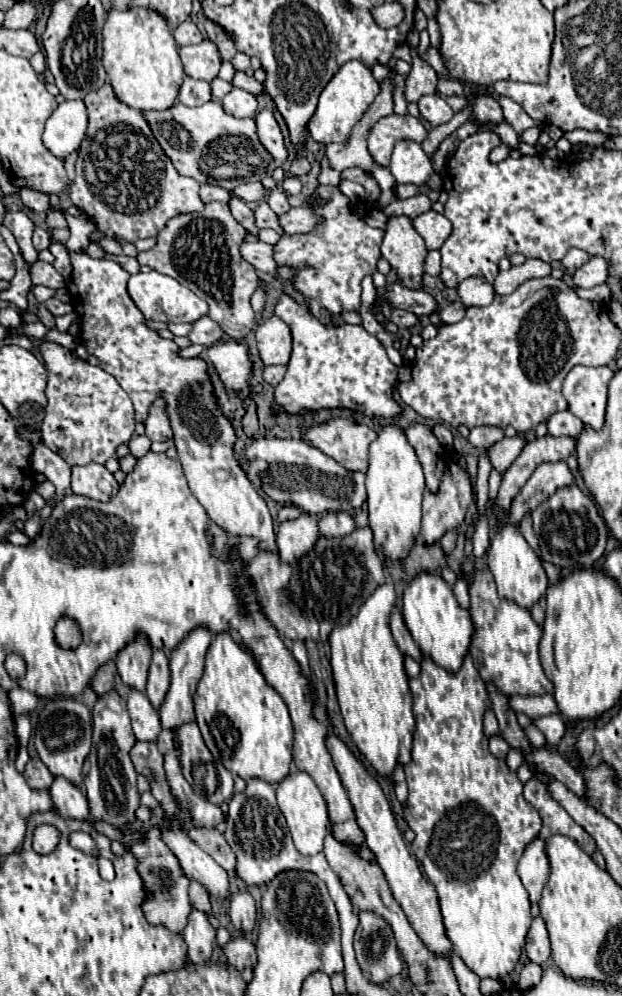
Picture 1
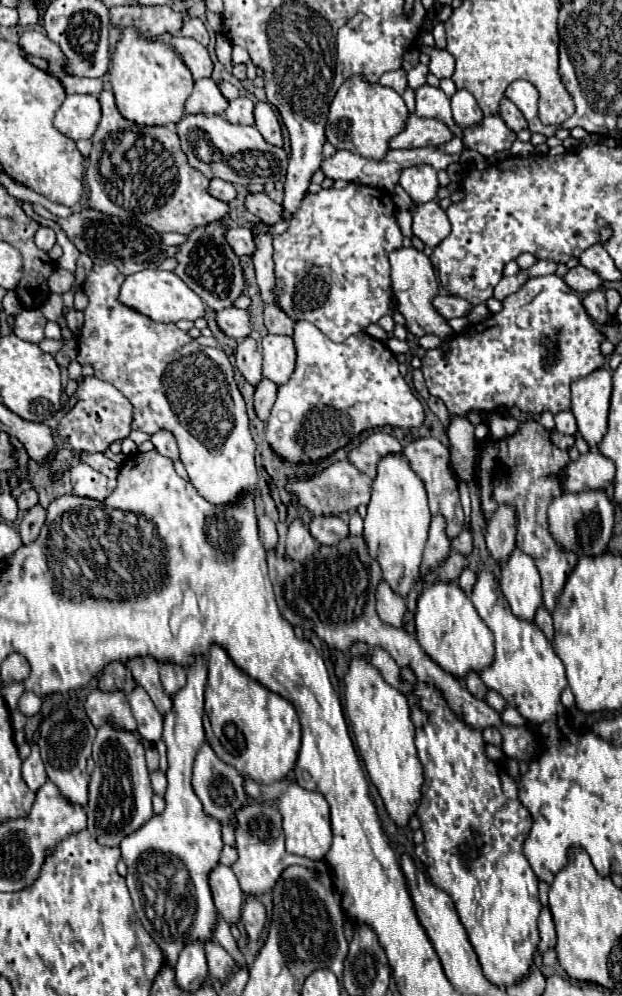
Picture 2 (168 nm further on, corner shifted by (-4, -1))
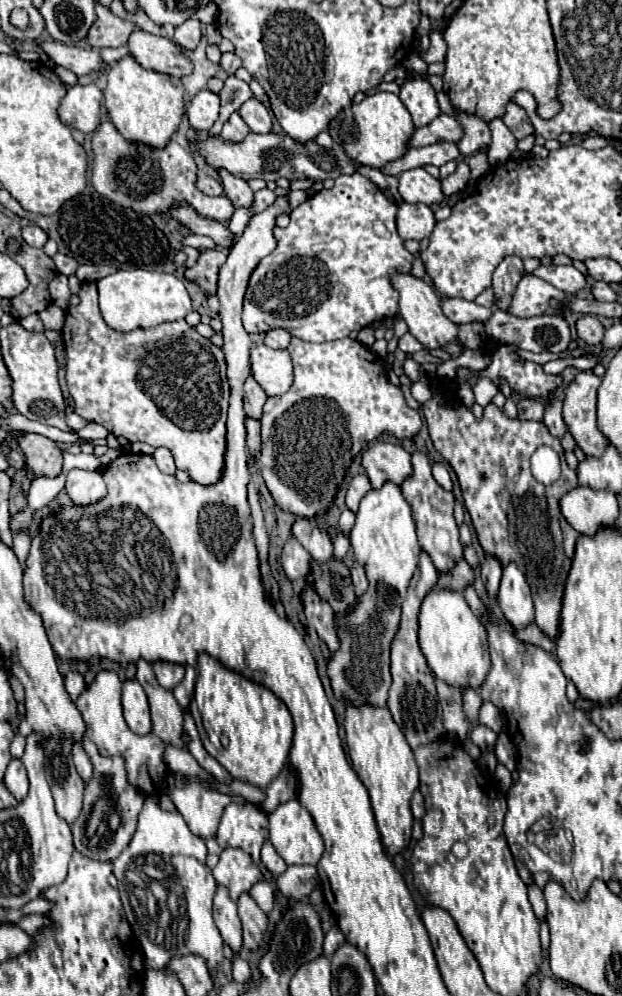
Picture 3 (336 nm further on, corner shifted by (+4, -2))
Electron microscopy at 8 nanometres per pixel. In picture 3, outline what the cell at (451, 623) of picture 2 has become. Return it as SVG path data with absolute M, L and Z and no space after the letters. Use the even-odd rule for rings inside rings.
M431 590L421 604L419 614L419 644L433 670L433 674L455 688L479 688L489 672L487 630L481 620L471 612L463 592Z

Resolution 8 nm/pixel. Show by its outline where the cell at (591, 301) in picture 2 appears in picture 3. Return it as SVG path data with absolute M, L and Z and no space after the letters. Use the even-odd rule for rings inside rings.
M581 316L577 320L577 336L587 346L599 346L603 340L603 326L597 320L597 316Z

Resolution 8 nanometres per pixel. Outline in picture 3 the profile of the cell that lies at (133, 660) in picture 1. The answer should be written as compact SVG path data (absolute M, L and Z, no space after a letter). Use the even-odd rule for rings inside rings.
M137 660L137 680L145 688L151 706L153 734L159 736L165 744L175 748L185 748L183 742L183 710L177 704L171 690L161 688L157 682L153 668L147 660Z

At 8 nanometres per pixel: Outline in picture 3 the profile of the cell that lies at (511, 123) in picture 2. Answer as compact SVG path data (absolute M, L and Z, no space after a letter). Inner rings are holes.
M511 102L507 106L507 114L503 116L503 122L515 134L517 140L521 140L521 138L525 138L529 134L535 134L535 128L531 126L527 112L521 106L517 106L515 102Z

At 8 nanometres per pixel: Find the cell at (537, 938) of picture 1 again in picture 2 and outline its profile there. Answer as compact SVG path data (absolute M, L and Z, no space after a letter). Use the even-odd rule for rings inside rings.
M547 907L539 915L539 935L541 935L541 941L539 941L537 951L539 955L543 955L547 949L555 947L555 927L553 927L553 919Z

